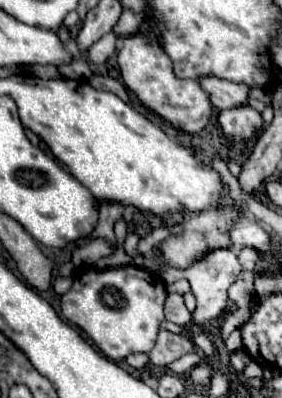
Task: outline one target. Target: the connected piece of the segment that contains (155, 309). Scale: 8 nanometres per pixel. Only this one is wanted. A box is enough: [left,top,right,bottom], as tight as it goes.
[60,265,166,361]

